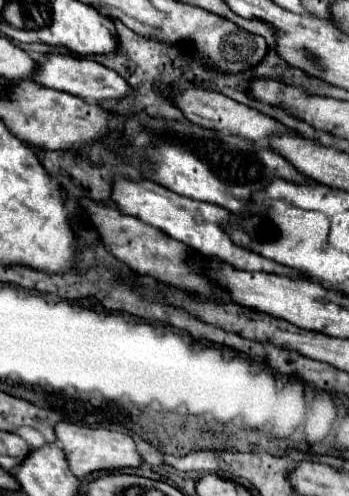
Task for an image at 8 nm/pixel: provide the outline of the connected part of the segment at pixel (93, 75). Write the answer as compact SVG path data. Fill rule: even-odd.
M52 54L46 60L38 60L38 62L40 62L40 68L36 74L36 82L46 88L62 90L72 96L80 96L82 100L88 100L88 102L122 100L122 98L132 96L132 86L128 86L128 82L124 82L124 78L120 78L120 74L116 74L114 70L110 70L94 60L74 58L74 56L66 56L66 54Z

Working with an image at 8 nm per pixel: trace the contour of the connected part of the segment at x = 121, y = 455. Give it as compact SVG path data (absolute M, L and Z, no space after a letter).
M60 420L54 426L54 434L56 434L56 440L62 446L64 454L68 456L68 468L78 478L84 478L86 474L96 472L96 470L114 470L114 468L140 466L140 456L134 448L134 440L128 434L106 430L106 428L96 428L94 430L94 428L78 426L78 424L72 424L72 422L66 422L66 420Z

